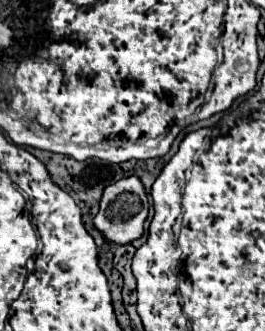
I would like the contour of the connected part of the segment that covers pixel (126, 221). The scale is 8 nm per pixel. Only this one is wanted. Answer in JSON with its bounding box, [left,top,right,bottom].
[92,175,150,245]

